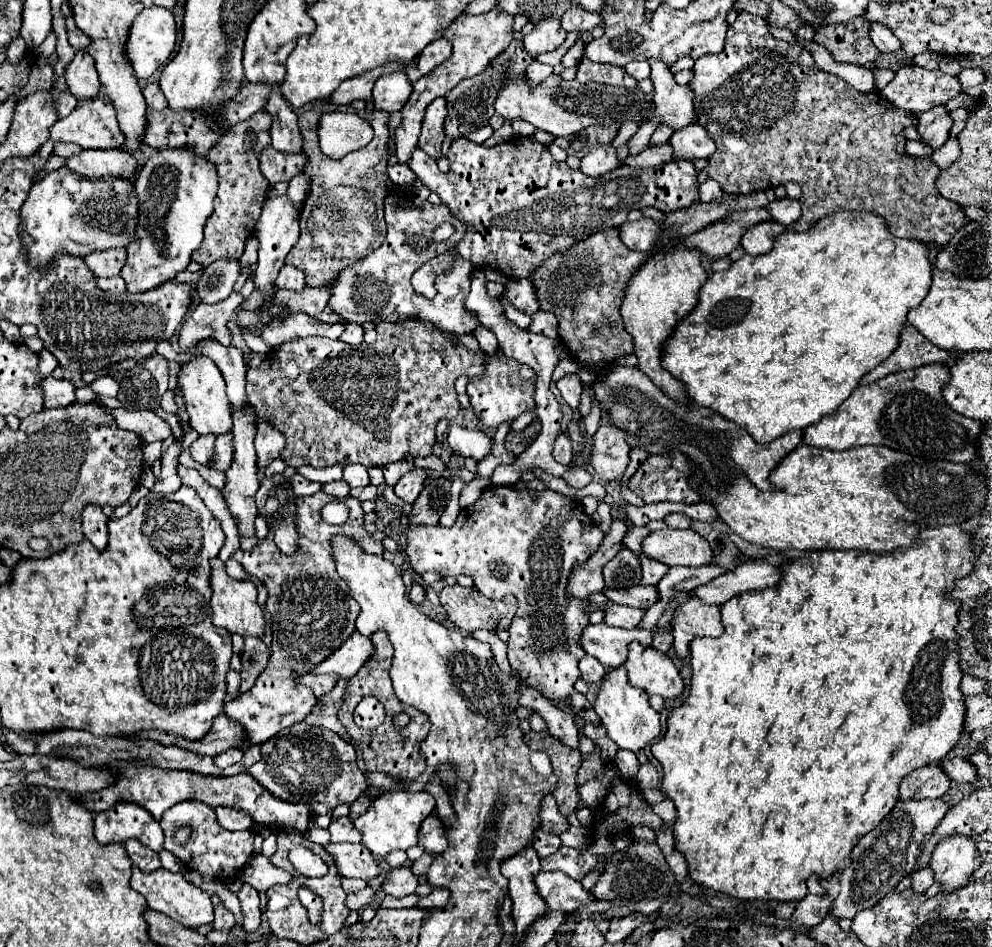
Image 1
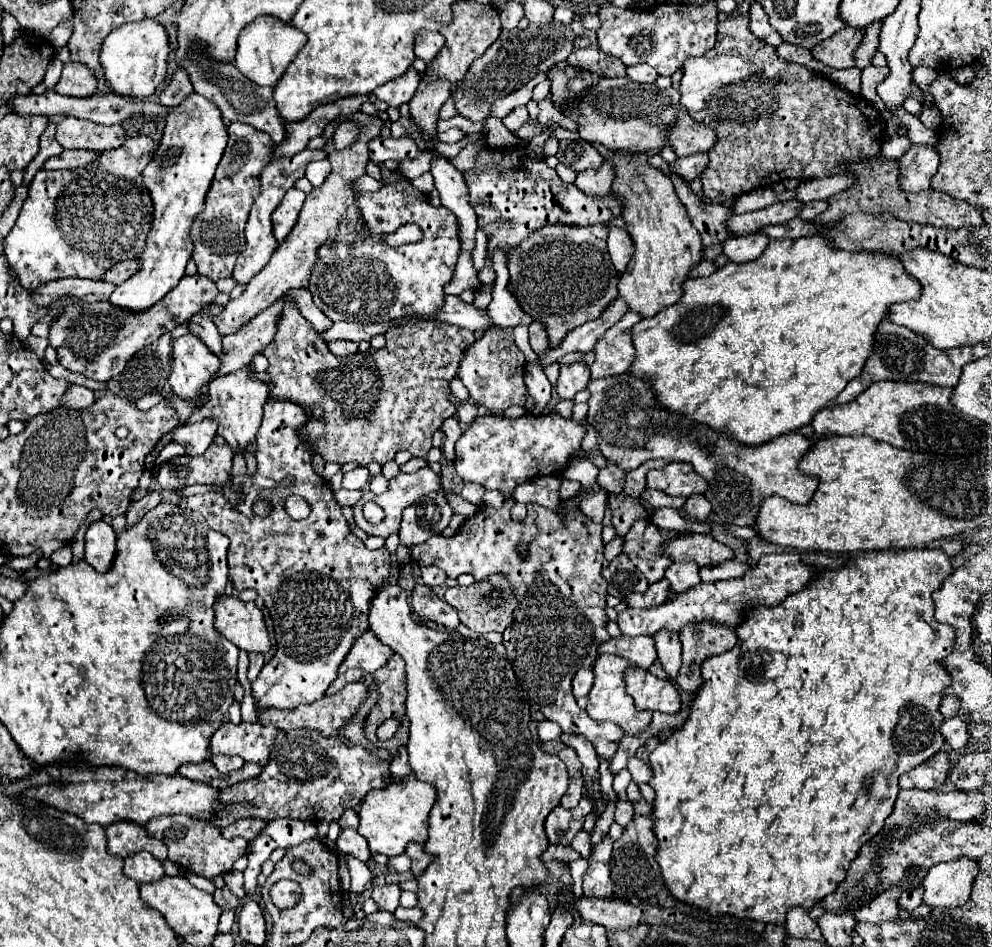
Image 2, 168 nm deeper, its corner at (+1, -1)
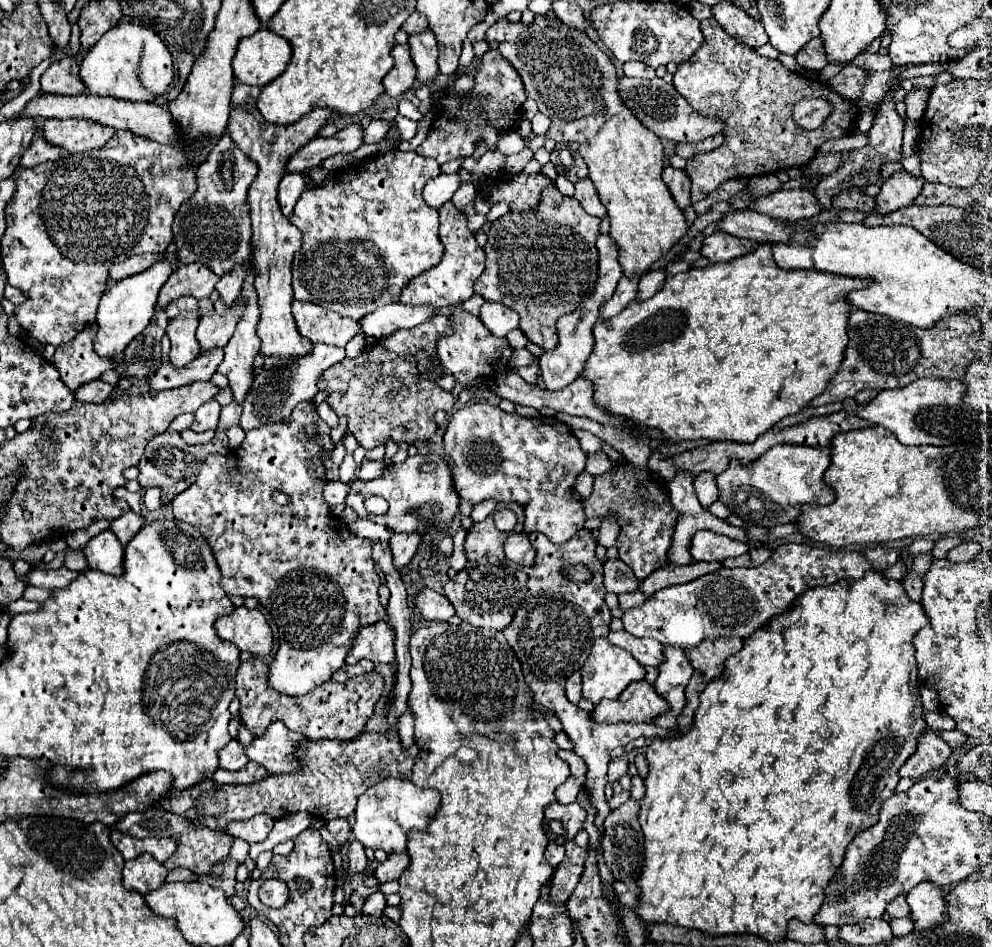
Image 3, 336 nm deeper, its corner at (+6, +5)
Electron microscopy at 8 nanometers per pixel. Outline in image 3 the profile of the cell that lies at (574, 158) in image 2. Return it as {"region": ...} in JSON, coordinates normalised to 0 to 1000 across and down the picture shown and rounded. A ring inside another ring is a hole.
{"region":[[[584,150],[574,152],[559,152],[555,158],[555,171],[559,173],[564,184],[570,184],[576,192],[590,188],[594,184],[590,169],[584,163]]]}

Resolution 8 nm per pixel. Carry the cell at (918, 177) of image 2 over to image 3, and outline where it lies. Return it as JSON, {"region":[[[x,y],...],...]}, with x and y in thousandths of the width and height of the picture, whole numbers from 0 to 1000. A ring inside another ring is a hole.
{"region":[[[914,180],[902,182],[888,196],[886,207],[882,209],[882,213],[884,213],[882,224],[884,226],[894,226],[894,224],[900,224],[904,220],[916,218],[924,209],[924,205],[928,203],[930,192],[932,192],[930,188],[924,188],[924,186],[916,184]]]}

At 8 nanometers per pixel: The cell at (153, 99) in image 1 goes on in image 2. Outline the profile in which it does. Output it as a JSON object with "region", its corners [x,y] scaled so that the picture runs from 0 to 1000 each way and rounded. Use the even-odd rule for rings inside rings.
{"region":[[[179,74],[173,84],[165,91],[165,95],[161,97],[161,110],[163,112],[169,112],[169,114],[175,114],[179,112],[190,99],[194,97],[194,87],[190,82],[190,76],[188,74]]]}

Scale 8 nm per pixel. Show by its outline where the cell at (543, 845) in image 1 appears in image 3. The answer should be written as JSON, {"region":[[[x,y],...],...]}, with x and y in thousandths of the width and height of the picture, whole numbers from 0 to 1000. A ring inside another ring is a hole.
{"region":[[[553,889],[551,898],[549,898],[549,906],[551,906],[551,910],[555,914],[561,914],[570,906],[570,895],[564,893],[564,891],[559,891],[559,889]]]}

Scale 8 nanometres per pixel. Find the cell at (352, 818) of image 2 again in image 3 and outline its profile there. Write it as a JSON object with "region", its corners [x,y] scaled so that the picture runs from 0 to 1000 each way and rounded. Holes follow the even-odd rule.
{"region":[[[338,864],[330,868],[330,876],[336,881],[336,885],[342,889],[342,893],[350,893],[352,885],[354,885],[354,872],[350,868],[350,864]]]}

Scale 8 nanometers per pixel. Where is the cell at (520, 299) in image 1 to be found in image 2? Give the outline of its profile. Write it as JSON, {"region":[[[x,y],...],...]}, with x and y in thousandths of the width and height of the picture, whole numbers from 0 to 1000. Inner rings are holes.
{"region":[[[504,264],[498,266],[496,277],[498,277],[498,287],[500,287],[500,302],[496,308],[498,315],[492,323],[492,334],[496,342],[504,346],[520,346],[524,342],[534,344],[536,336],[522,323],[516,308],[512,306],[512,283],[506,275],[510,275],[508,268]]]}

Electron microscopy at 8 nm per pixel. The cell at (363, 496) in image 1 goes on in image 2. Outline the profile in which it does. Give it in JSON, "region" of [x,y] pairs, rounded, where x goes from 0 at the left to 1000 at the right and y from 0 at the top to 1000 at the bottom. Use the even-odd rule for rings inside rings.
{"region":[[[341,517],[337,520],[337,528],[343,532],[343,534],[357,534],[361,528],[363,528],[365,520],[363,517]]]}

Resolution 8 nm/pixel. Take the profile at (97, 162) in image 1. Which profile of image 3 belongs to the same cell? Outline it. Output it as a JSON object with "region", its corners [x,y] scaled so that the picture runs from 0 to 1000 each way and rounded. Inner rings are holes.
{"region":[[[35,144],[29,158],[21,165],[21,175],[23,177],[33,177],[41,171],[47,171],[47,169],[57,169],[61,167],[61,156],[49,152],[43,144]]]}

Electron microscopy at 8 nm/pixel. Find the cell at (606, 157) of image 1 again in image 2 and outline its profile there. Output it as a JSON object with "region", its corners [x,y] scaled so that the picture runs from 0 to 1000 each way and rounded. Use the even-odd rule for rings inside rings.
{"region":[[[607,171],[603,177],[597,177],[597,180],[589,180],[581,186],[581,196],[593,205],[593,207],[605,207],[609,209],[613,203],[615,203],[615,194],[619,190],[619,184],[617,184],[617,175],[613,171]]]}

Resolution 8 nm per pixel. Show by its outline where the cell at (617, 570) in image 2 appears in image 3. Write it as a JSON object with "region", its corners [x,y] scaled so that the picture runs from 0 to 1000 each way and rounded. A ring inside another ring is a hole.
{"region":[[[624,589],[612,591],[608,596],[610,600],[610,621],[612,625],[618,627],[628,627],[628,625],[640,625],[644,621],[644,612],[640,610],[638,602],[626,593]]]}

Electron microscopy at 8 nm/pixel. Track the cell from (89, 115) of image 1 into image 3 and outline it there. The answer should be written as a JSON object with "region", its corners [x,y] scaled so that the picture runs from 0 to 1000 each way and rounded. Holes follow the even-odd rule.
{"region":[[[51,125],[43,131],[45,148],[72,163],[102,156],[110,150],[114,141],[116,141],[114,135],[94,129],[94,127],[86,127],[86,125],[80,125],[80,127]]]}

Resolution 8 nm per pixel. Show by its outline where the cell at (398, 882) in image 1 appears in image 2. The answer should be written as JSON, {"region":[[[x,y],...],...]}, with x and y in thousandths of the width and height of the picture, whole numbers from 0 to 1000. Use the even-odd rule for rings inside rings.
{"region":[[[389,933],[375,940],[375,950],[381,955],[381,961],[397,963],[401,959],[401,948],[403,948],[403,938],[399,933]]]}

